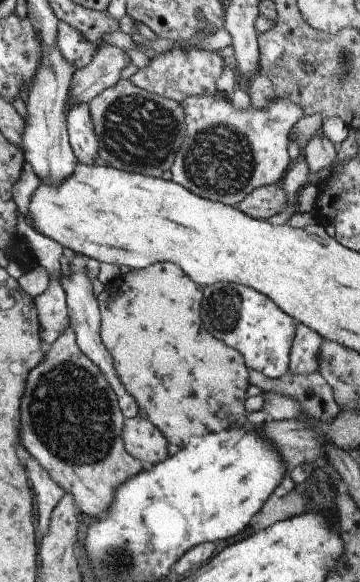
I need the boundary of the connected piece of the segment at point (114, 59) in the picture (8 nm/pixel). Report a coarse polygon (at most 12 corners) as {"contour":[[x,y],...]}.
{"contour":[[99,48],[70,80],[66,110],[89,104],[121,78],[130,56]]}

